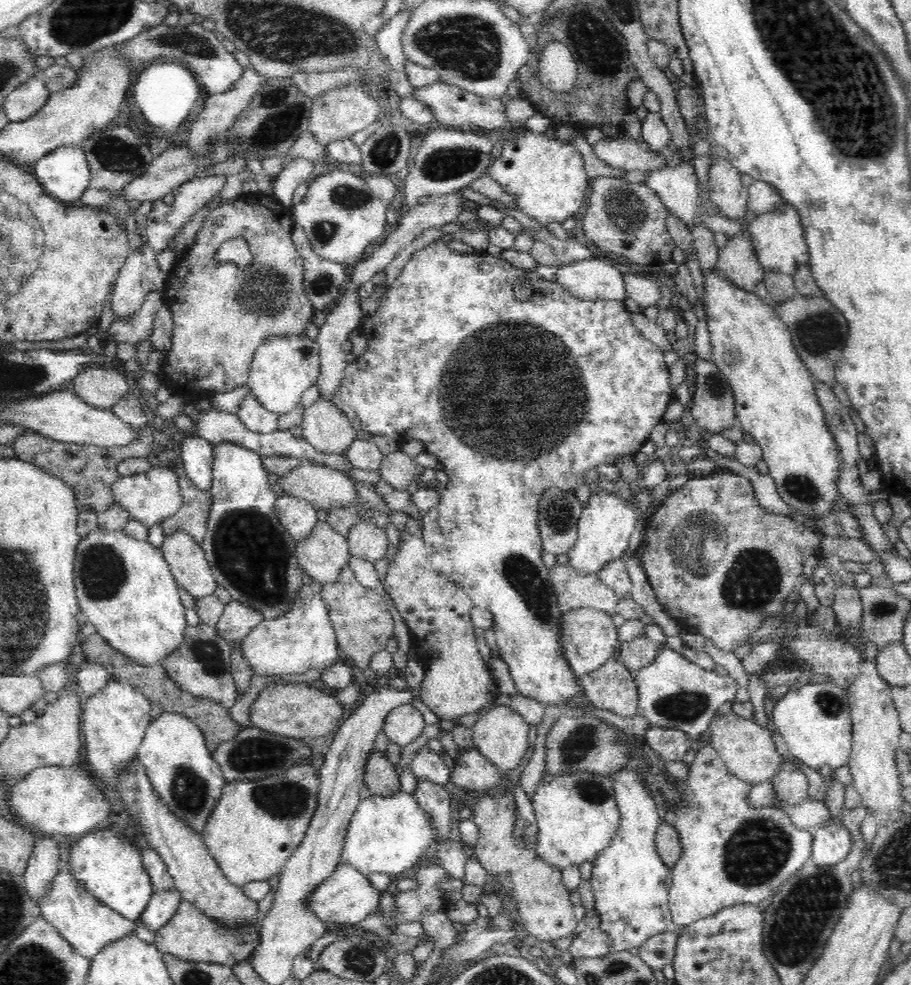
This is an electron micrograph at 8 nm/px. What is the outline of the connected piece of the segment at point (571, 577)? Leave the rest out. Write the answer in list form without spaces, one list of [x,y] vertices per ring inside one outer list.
[[[570,564],[550,569],[552,588],[558,596],[558,608],[568,612],[577,608],[596,608],[614,616],[617,594],[597,574],[579,574]]]

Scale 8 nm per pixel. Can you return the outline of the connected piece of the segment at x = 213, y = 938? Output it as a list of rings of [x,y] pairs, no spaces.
[[[182,900],[176,915],[165,924],[164,928],[155,932],[153,945],[160,951],[160,955],[168,953],[188,962],[208,962],[233,968],[243,960],[251,960],[252,952],[256,951],[260,940],[260,929],[257,926],[242,928],[242,930],[227,928],[222,923],[200,913],[194,904]]]

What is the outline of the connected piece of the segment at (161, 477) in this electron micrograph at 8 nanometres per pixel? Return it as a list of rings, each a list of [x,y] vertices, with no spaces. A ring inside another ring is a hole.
[[[158,466],[138,475],[121,476],[116,481],[111,487],[115,497],[114,504],[128,511],[130,519],[138,520],[148,528],[161,524],[183,506],[179,478],[170,468]]]

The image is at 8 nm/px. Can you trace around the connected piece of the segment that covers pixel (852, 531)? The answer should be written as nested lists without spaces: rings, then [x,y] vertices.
[[[834,509],[831,513],[814,520],[824,535],[831,537],[844,537],[844,539],[862,539],[860,523],[849,511]]]

